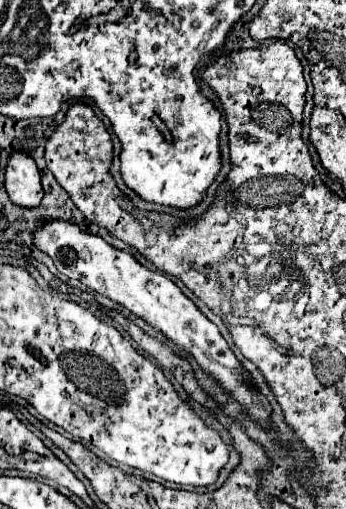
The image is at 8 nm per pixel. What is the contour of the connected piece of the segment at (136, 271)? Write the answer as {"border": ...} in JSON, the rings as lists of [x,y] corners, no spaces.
{"border":[[[64,219],[44,221],[40,227],[36,227],[32,243],[40,251],[50,255],[50,259],[54,261],[54,265],[60,273],[64,273],[72,281],[80,281],[82,285],[86,285],[88,289],[92,289],[100,295],[114,299],[116,303],[122,303],[128,311],[142,317],[158,331],[162,331],[178,347],[190,351],[194,355],[194,359],[198,361],[198,365],[204,371],[208,371],[212,377],[216,377],[216,381],[226,391],[230,391],[234,395],[234,399],[240,401],[260,425],[264,425],[264,427],[270,425],[268,399],[244,383],[242,365],[238,363],[238,359],[234,357],[234,353],[230,351],[226,341],[222,339],[218,327],[212,321],[208,321],[198,311],[198,307],[164,273],[144,267],[142,263],[138,263],[134,259],[134,255],[130,251],[116,249],[100,235],[92,235],[92,233],[84,231],[82,227],[78,227],[76,223],[64,221]]]}

